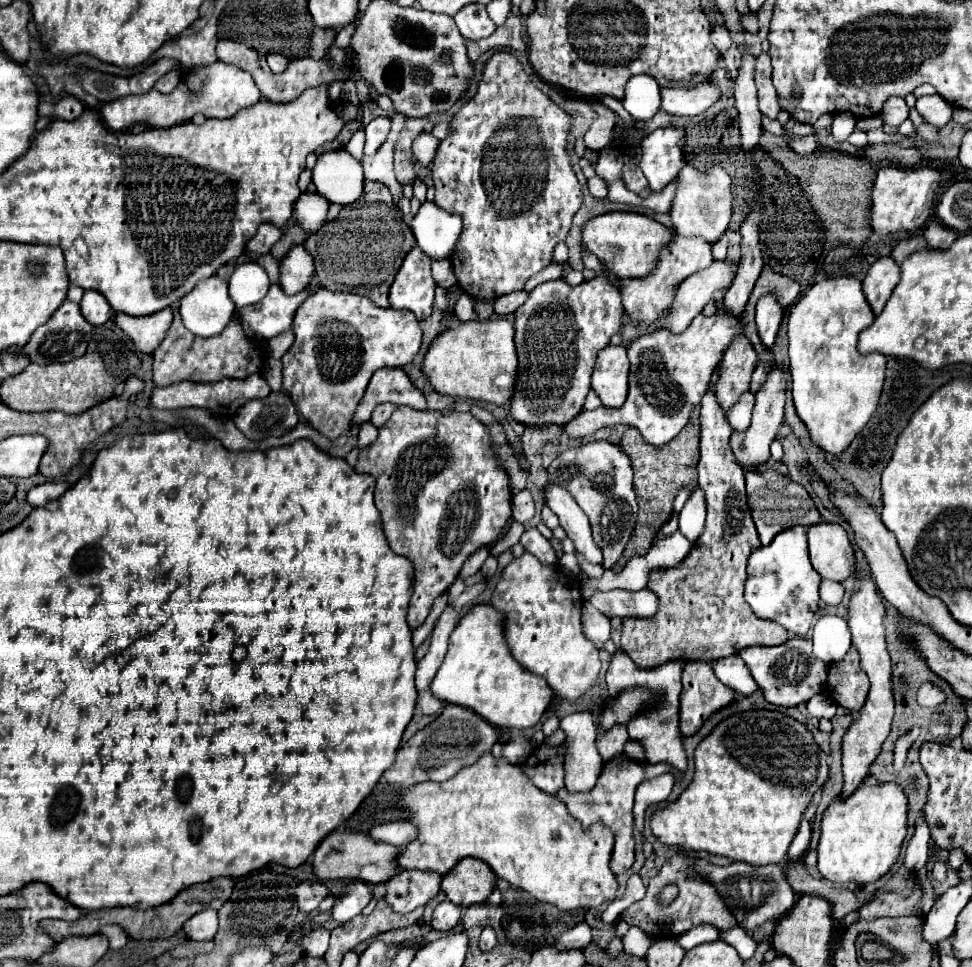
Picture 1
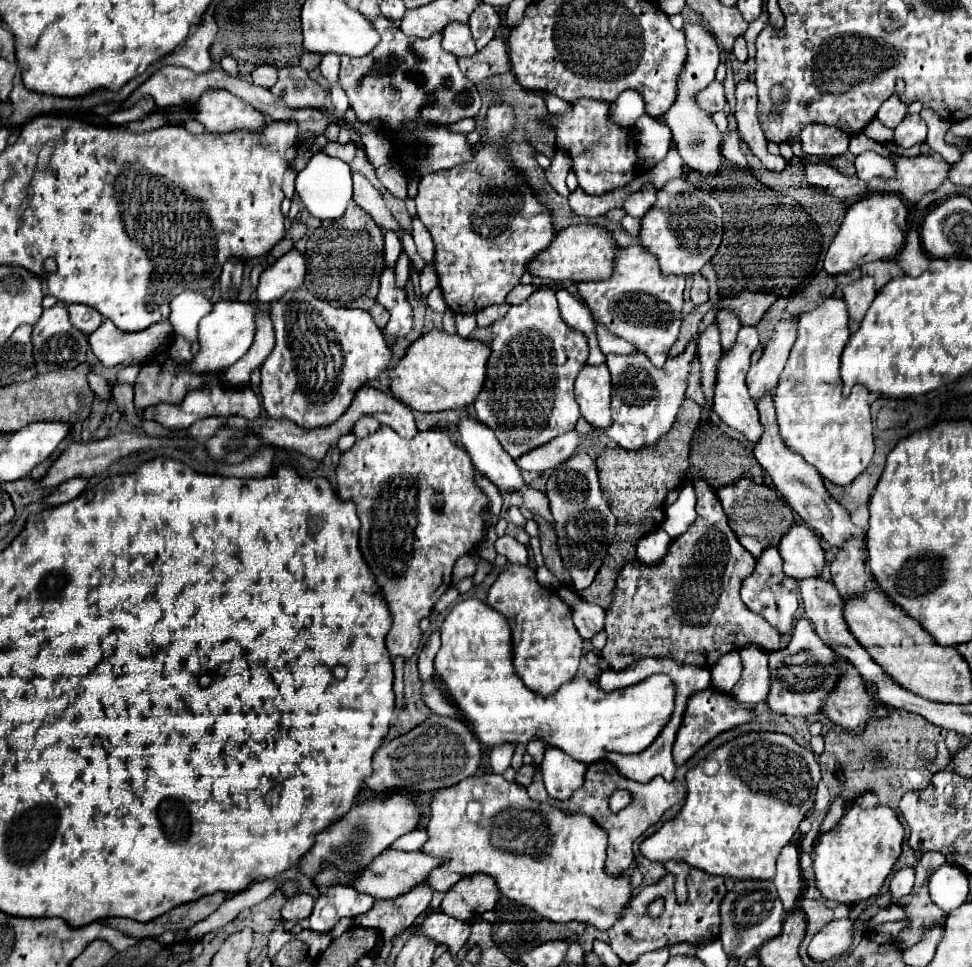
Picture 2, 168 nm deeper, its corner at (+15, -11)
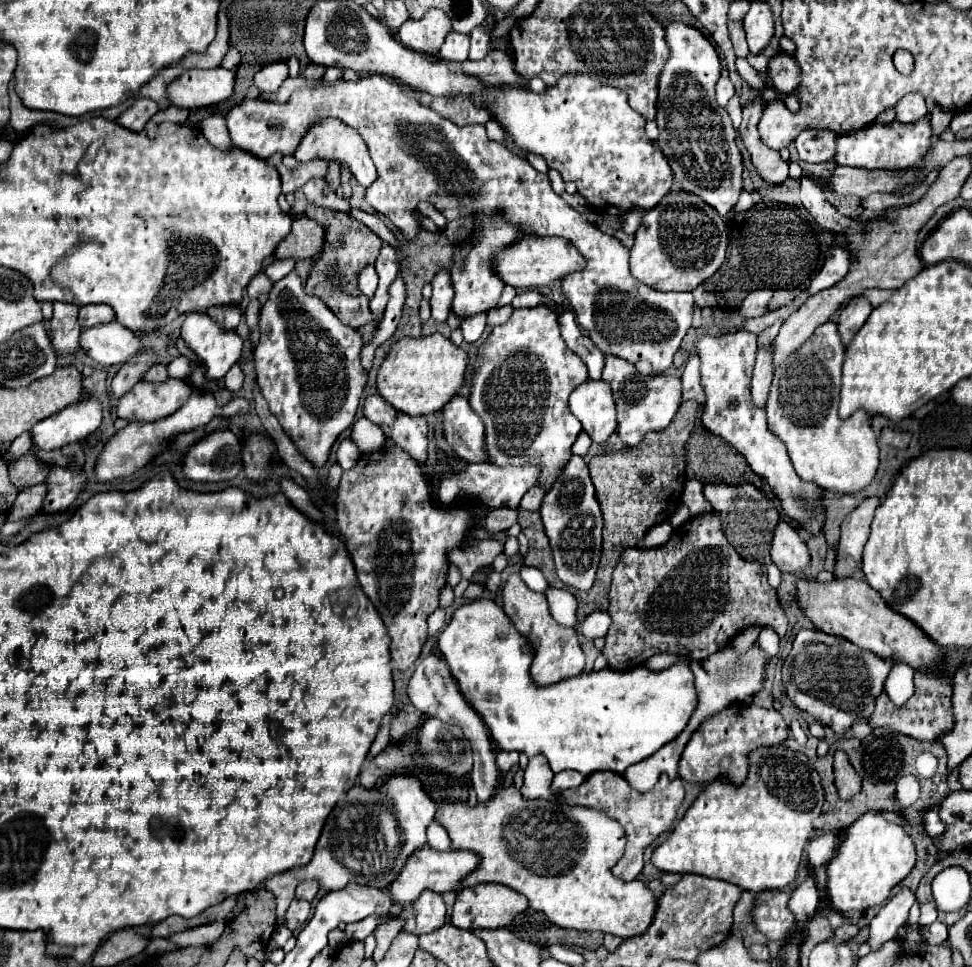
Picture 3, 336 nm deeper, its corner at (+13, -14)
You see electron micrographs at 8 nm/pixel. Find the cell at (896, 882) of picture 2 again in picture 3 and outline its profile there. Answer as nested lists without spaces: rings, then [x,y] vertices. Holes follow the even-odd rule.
[[[901,888],[881,910],[879,914],[871,920],[869,924],[869,944],[871,950],[877,950],[883,942],[895,938],[895,932],[901,924],[907,922],[909,918],[909,908],[915,902],[915,892],[909,888]]]

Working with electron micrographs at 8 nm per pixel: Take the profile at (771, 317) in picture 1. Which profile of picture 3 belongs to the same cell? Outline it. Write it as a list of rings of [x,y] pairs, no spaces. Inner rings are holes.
[[[739,330],[733,334],[725,336],[703,336],[697,342],[697,352],[701,358],[701,384],[707,392],[707,402],[705,402],[705,412],[701,416],[703,426],[721,436],[727,444],[731,444],[735,450],[739,450],[753,472],[761,478],[767,480],[775,496],[781,500],[781,510],[795,518],[807,532],[809,536],[815,536],[821,532],[825,524],[825,508],[821,506],[821,488],[803,482],[789,458],[783,442],[767,430],[767,418],[765,410],[757,408],[751,400],[749,392],[749,382],[751,382],[751,372],[755,364],[755,352],[757,352],[757,334],[751,334],[747,330]]]

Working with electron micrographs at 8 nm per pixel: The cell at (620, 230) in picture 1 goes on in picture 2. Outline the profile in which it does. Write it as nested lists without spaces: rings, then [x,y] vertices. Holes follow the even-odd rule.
[[[573,225],[573,227],[567,227],[559,233],[555,233],[553,243],[547,249],[543,249],[539,255],[529,259],[527,271],[533,277],[551,279],[551,281],[569,279],[569,281],[579,283],[579,281],[607,279],[607,275],[613,267],[613,247],[617,247],[617,245],[605,229],[593,227],[593,225]]]

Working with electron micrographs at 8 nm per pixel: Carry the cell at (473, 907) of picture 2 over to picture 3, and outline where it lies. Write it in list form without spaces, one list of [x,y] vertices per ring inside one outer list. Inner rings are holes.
[[[477,884],[457,892],[451,922],[457,928],[503,928],[527,908],[527,898],[503,884]]]

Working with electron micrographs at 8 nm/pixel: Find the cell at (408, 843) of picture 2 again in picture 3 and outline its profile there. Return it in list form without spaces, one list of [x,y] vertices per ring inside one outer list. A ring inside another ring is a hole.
[[[437,822],[429,824],[429,828],[427,828],[427,846],[433,848],[433,850],[449,850],[449,844],[451,844],[451,840],[449,840],[447,832],[443,830],[443,826],[437,824]]]

